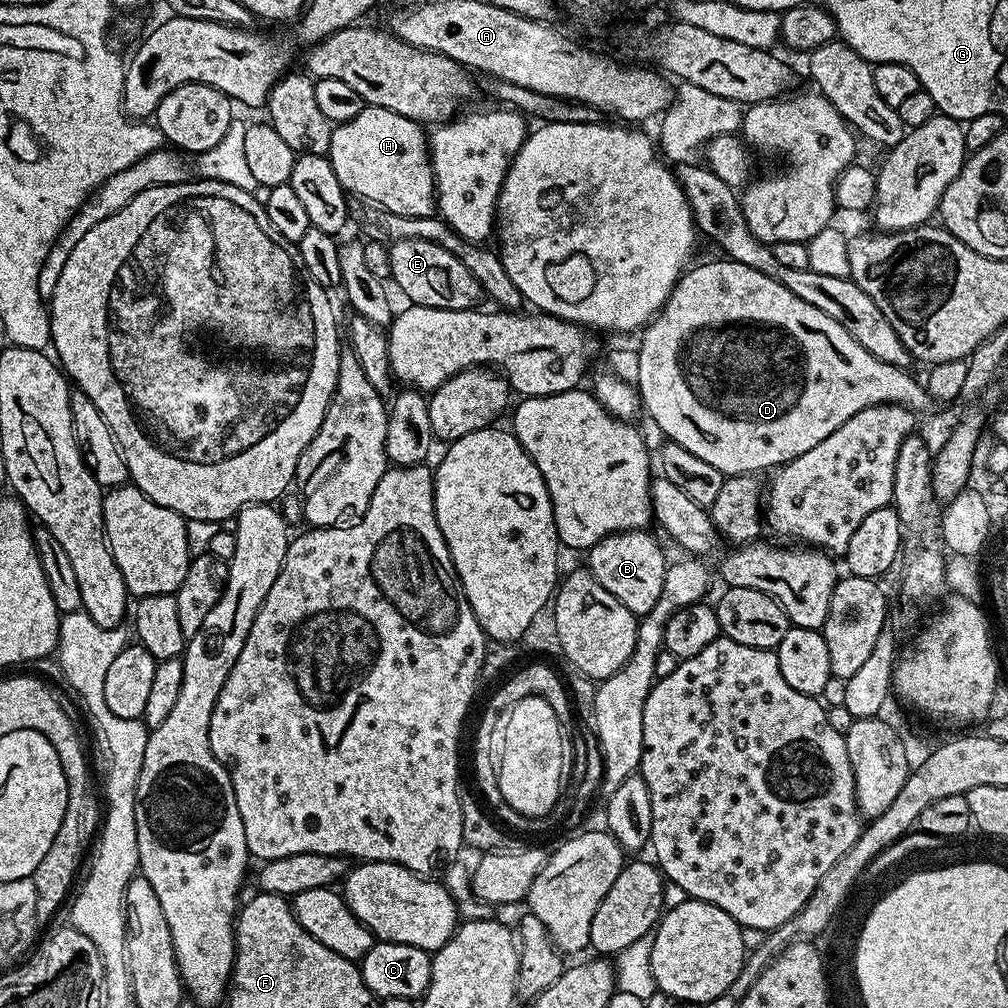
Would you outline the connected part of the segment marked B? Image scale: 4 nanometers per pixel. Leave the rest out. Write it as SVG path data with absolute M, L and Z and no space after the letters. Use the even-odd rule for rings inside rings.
M648 530L615 532L614 535L599 540L586 552L586 556L588 556L587 571L592 573L592 577L602 587L610 590L610 594L614 594L614 598L618 598L618 602L622 602L622 606L626 606L626 610L630 610L638 618L646 616L650 610L654 610L654 602L658 602L658 598L662 594L662 582L666 578L666 570L669 566L669 561L664 560L664 552L660 549L659 542L650 533L651 531Z

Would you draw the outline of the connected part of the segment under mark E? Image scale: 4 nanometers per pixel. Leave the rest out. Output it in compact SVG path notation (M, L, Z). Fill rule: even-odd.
M410 238L395 241L388 248L390 254L390 280L400 287L408 304L430 306L431 308L445 308L446 310L466 310L475 308L481 302L482 289L480 283L462 266L462 262L450 250L438 246L429 240Z

